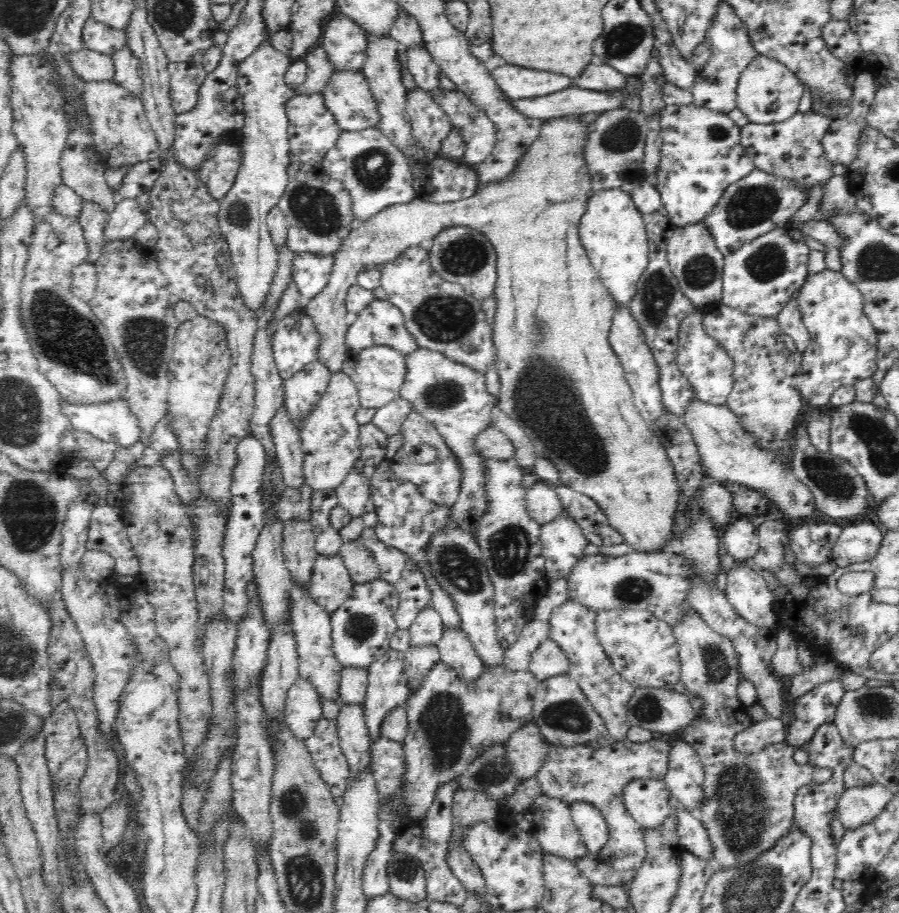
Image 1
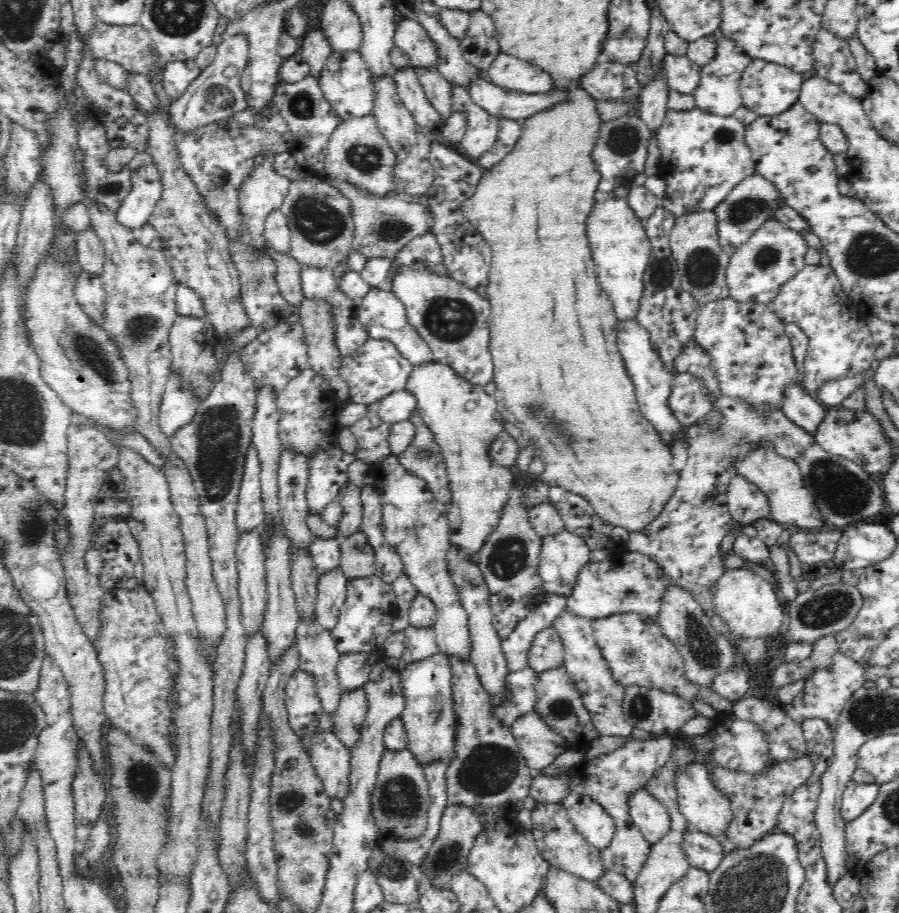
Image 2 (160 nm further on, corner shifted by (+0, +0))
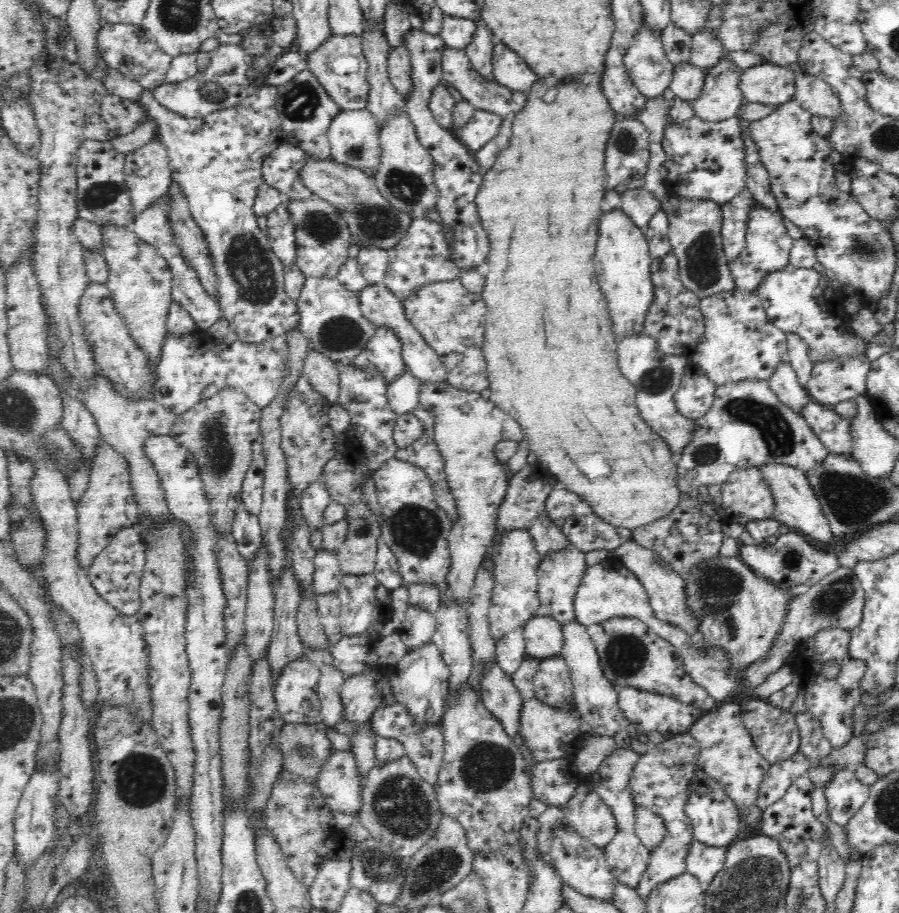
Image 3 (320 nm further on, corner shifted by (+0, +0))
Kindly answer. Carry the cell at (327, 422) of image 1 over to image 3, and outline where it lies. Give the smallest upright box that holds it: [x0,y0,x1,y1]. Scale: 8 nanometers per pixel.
[300,478,331,530]

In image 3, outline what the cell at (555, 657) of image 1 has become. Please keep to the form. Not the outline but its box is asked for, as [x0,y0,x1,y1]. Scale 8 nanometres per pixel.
[524,616,565,662]

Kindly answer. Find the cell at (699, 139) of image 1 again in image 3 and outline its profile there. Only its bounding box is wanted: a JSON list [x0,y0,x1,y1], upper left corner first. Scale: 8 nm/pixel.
[662,116,746,205]

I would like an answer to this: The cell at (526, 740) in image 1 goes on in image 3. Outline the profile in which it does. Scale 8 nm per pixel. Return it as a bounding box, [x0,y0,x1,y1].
[520,697,593,763]

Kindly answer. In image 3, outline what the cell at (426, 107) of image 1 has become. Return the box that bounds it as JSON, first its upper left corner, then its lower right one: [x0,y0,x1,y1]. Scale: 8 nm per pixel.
[387,40,413,100]

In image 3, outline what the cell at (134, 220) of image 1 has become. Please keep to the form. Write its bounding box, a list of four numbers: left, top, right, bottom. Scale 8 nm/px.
[125,136,173,216]

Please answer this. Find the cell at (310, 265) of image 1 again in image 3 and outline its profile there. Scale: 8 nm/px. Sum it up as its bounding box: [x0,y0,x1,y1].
[296,277,377,370]

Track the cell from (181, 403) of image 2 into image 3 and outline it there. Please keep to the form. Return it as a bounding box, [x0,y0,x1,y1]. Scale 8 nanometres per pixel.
[153,333,288,416]

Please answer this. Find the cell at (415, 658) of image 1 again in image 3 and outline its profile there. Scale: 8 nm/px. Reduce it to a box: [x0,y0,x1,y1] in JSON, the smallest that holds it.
[399,605,435,650]

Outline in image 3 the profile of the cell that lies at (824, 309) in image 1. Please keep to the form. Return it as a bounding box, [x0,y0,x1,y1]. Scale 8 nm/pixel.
[757,263,867,364]

